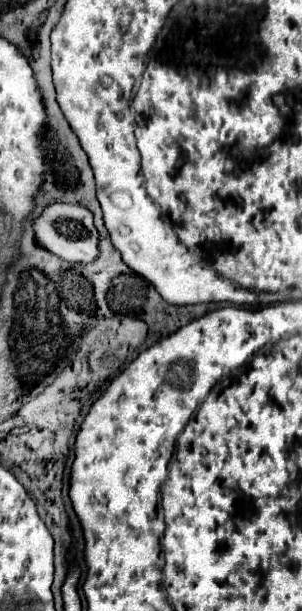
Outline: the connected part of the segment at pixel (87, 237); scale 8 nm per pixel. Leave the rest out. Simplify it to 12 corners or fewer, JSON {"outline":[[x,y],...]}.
{"outline":[[50,204],[34,232],[72,264],[100,256],[98,230],[84,206]]}

